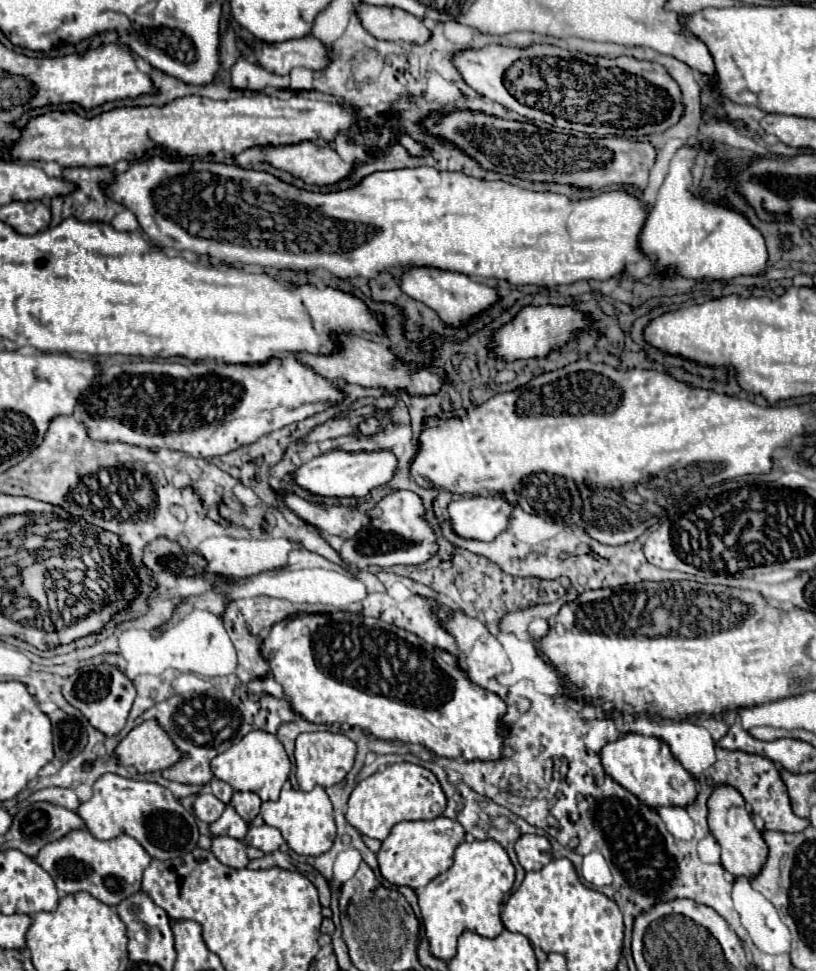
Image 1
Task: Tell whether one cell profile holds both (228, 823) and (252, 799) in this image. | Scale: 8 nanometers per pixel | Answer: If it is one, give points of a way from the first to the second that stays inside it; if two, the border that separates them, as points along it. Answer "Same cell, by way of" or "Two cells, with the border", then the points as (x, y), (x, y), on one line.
Two cells, with the border (231, 804), (236, 813), (249, 826)

